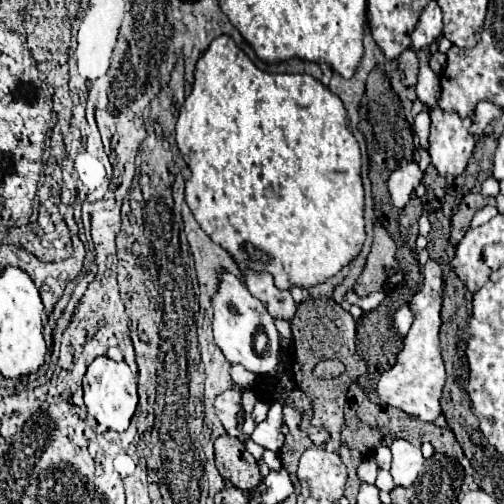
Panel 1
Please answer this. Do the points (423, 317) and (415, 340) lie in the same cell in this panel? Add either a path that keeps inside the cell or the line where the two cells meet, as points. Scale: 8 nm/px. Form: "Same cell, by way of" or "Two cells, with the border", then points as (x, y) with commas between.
Same cell, by way of (423, 330)

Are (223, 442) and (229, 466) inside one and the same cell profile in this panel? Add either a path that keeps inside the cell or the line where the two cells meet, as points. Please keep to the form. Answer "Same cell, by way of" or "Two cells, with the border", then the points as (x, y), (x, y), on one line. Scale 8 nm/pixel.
Same cell, by way of (225, 454)

